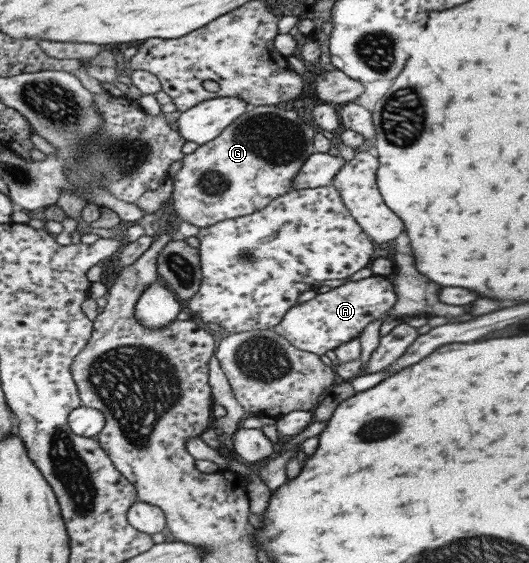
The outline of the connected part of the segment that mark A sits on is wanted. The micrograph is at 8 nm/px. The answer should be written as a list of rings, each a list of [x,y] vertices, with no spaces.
[[[371,275],[345,282],[324,293],[317,292],[314,298],[294,304],[272,329],[296,349],[315,353],[316,356],[325,355],[326,351],[358,337],[370,321],[383,320],[396,298],[390,277]]]

